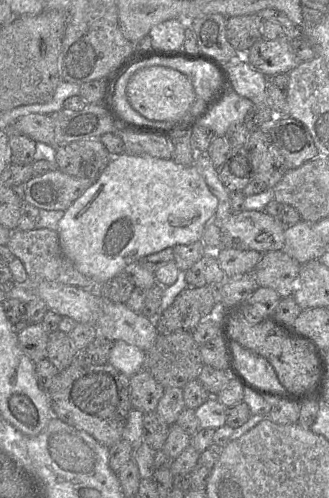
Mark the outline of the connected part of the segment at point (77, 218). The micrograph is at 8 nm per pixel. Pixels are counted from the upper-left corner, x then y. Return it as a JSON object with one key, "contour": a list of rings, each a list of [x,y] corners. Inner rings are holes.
{"contour":[[[124,152],[112,157],[95,182],[64,211],[64,215],[58,222],[56,231],[61,250],[65,257],[71,261],[80,273],[89,277],[98,285],[120,275],[127,265],[137,263],[143,256],[159,252],[165,248],[173,248],[176,245],[190,245],[201,240],[205,225],[215,218],[217,206],[218,198],[211,192],[205,179],[195,165],[184,166],[176,163],[173,159],[132,155]]]}

